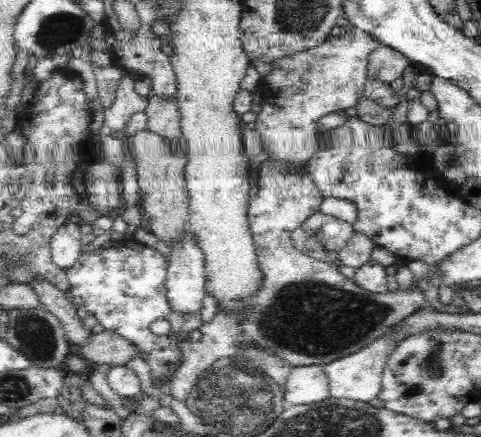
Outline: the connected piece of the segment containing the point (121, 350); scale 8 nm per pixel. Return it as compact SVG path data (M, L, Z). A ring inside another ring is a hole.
M112 331L93 335L86 347L74 348L72 351L90 361L94 366L101 364L111 367L122 366L134 358L142 358L140 347Z

